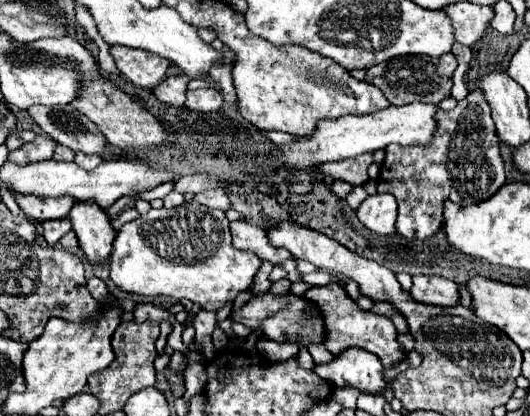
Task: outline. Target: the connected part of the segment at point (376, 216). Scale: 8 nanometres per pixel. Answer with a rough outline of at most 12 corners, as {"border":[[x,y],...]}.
{"border":[[373,194],[357,218],[375,234],[393,236],[397,202]]}

